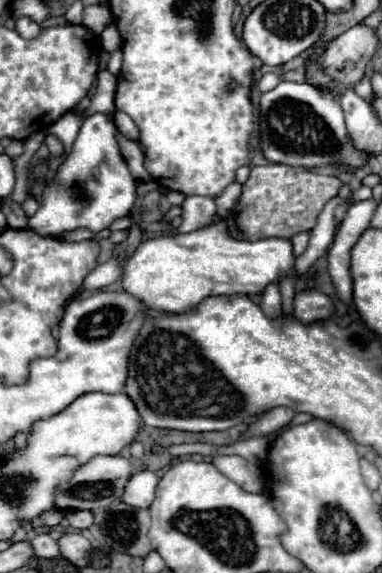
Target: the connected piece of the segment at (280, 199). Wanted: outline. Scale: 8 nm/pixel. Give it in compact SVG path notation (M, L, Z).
M264 165L264 167L252 167L252 173L248 181L242 185L242 197L238 205L230 211L228 215L228 231L236 239L246 239L246 241L258 241L266 237L278 237L278 239L290 239L292 235L300 231L310 231L316 223L318 213L322 207L338 195L342 181L334 175L318 175L308 169L292 169L288 165Z

